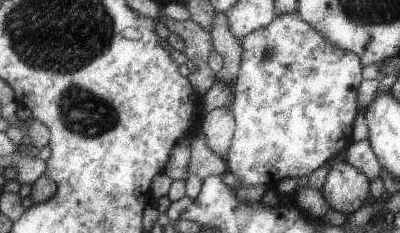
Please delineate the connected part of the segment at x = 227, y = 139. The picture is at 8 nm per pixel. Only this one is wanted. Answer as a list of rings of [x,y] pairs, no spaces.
[[[215,108],[205,112],[201,119],[200,130],[205,135],[207,147],[221,159],[226,160],[235,133],[235,119],[231,108]]]

